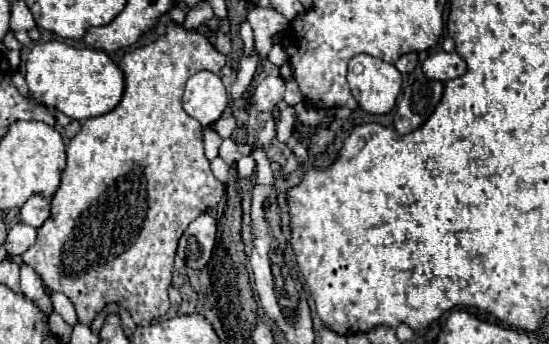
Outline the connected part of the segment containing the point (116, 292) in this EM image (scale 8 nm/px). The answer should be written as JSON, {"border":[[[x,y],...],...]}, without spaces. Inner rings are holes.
{"border":[[[176,23],[168,25],[166,35],[160,37],[156,43],[150,43],[146,47],[134,49],[130,53],[126,53],[120,61],[120,69],[124,71],[126,77],[126,91],[122,101],[118,103],[116,109],[112,109],[106,115],[100,117],[90,117],[86,121],[82,121],[82,129],[80,133],[70,141],[68,145],[68,163],[62,175],[62,185],[60,189],[54,193],[52,197],[52,209],[50,209],[50,217],[44,221],[44,225],[38,229],[38,237],[36,243],[22,255],[24,263],[28,263],[40,277],[42,281],[54,289],[64,293],[76,307],[78,313],[78,321],[84,325],[90,325],[94,321],[94,317],[108,305],[108,303],[118,303],[120,307],[126,307],[134,319],[136,325],[150,325],[152,321],[156,321],[158,317],[162,317],[168,309],[170,309],[170,301],[168,301],[168,287],[172,285],[172,271],[174,271],[174,257],[176,257],[176,245],[180,235],[184,233],[184,229],[188,227],[190,221],[194,221],[198,215],[206,213],[206,211],[214,211],[220,201],[224,199],[224,183],[220,183],[212,171],[210,171],[210,163],[204,157],[204,149],[202,149],[202,125],[200,121],[196,121],[194,117],[190,117],[184,109],[182,109],[182,91],[184,91],[184,83],[188,81],[190,75],[206,69],[212,73],[220,73],[220,69],[226,65],[226,57],[222,53],[216,51],[216,47],[208,41],[206,35],[198,33],[198,31],[188,31]]]}

